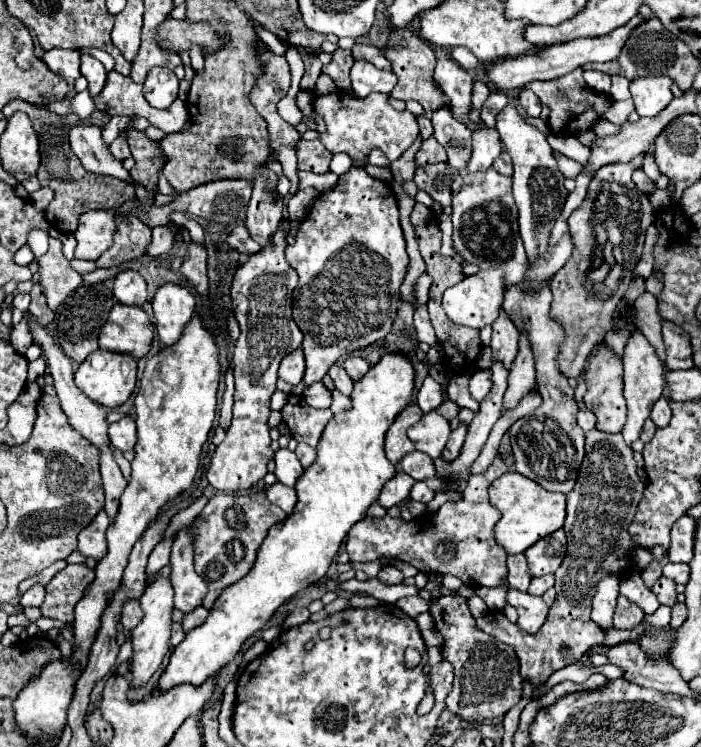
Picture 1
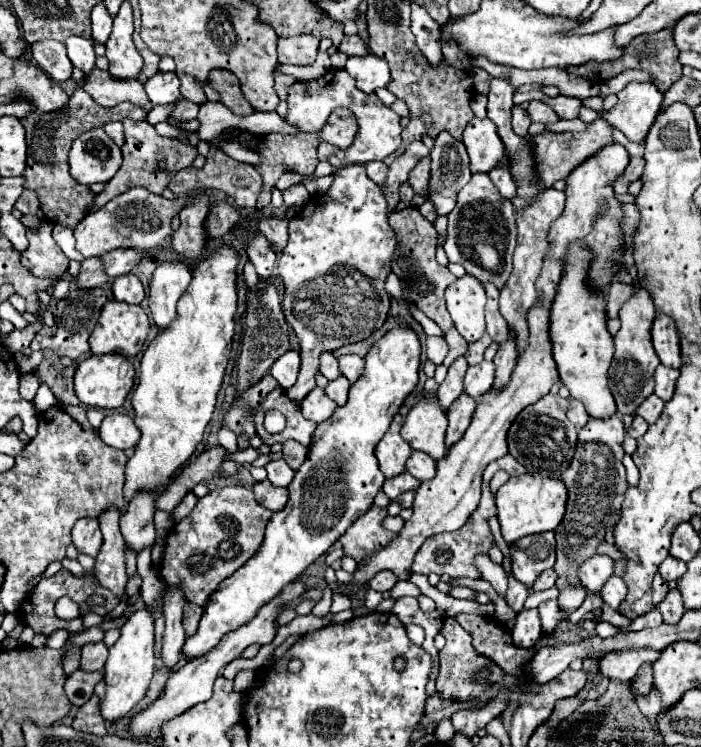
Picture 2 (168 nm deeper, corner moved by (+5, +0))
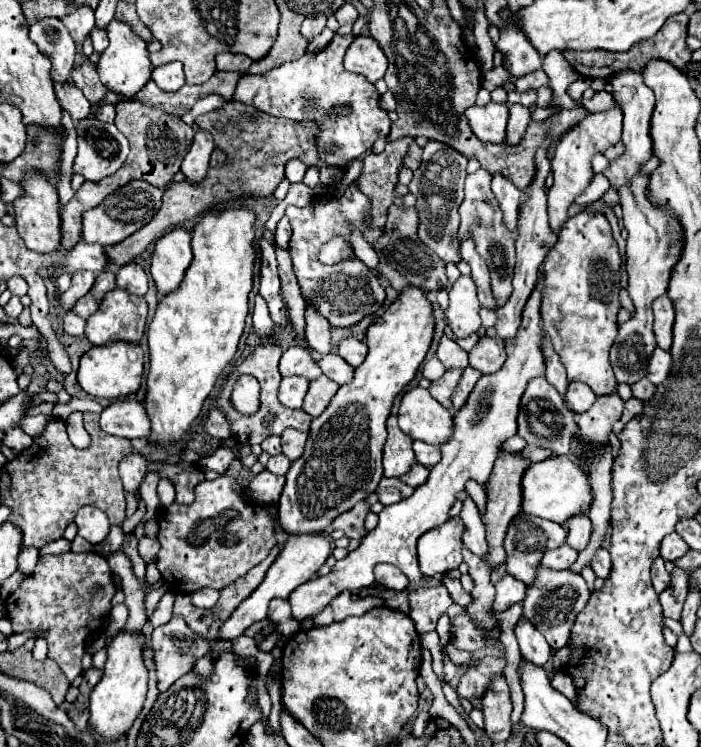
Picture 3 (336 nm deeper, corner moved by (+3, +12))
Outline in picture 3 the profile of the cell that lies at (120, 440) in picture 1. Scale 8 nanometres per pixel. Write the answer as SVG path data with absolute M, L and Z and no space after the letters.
M115 400L101 412L101 430L123 438L147 438L149 418L137 400Z

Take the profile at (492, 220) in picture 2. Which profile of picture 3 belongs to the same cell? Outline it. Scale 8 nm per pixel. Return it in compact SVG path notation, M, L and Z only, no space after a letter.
M479 168L477 172L467 176L465 200L459 206L461 224L459 224L457 240L459 240L459 244L465 242L467 238L471 238L475 242L479 256L489 266L493 294L497 294L501 304L505 304L505 300L509 298L509 292L511 292L511 278L513 278L513 266L515 266L515 234L503 222L503 212L501 212L501 206L497 204L497 198L491 194L489 180L491 180L491 174L483 168Z

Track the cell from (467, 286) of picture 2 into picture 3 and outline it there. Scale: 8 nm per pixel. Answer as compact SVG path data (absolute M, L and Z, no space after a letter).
M459 276L457 282L449 290L449 310L445 312L445 320L451 324L455 336L467 338L473 332L479 332L479 298L477 286L471 276Z

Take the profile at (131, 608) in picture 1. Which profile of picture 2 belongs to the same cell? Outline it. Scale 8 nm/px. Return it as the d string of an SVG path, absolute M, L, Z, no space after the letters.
M109 508L99 516L101 532L103 532L103 546L95 558L95 576L101 586L109 588L115 596L123 596L127 574L125 574L125 540L119 530L121 512Z

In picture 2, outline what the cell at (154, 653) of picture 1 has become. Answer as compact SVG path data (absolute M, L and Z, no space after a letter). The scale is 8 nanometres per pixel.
M147 608L133 612L121 628L121 638L109 648L109 658L105 664L105 684L107 692L101 700L99 712L105 722L119 722L125 718L147 694L155 666L155 634L153 634L153 616Z

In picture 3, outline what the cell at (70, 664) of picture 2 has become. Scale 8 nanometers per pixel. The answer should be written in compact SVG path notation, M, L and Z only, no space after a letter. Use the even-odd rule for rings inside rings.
M67 552L61 556L41 554L35 572L7 598L7 618L13 622L15 634L25 630L47 630L45 640L49 644L49 658L55 660L67 680L73 682L81 672L85 640L103 624L99 618L109 614L109 602L115 592L113 572L107 560L97 556L97 552ZM99 586L103 586L103 594L91 594L93 588Z

